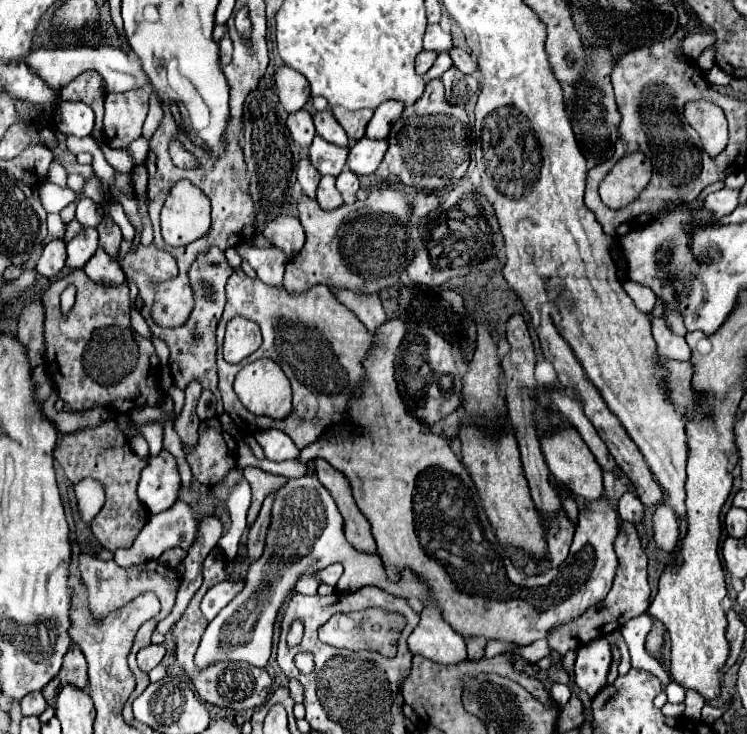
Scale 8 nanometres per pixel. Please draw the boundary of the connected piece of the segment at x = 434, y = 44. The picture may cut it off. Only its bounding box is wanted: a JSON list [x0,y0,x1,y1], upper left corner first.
[424,25,452,53]

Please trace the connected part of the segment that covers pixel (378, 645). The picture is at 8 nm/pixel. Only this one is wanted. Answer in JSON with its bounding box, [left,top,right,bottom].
[320,609,405,657]

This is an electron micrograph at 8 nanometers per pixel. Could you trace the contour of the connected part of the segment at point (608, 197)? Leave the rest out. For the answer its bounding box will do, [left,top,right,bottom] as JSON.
[600,153,652,209]

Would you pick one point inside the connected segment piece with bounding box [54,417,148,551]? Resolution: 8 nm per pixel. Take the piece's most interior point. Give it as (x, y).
(102, 453)

